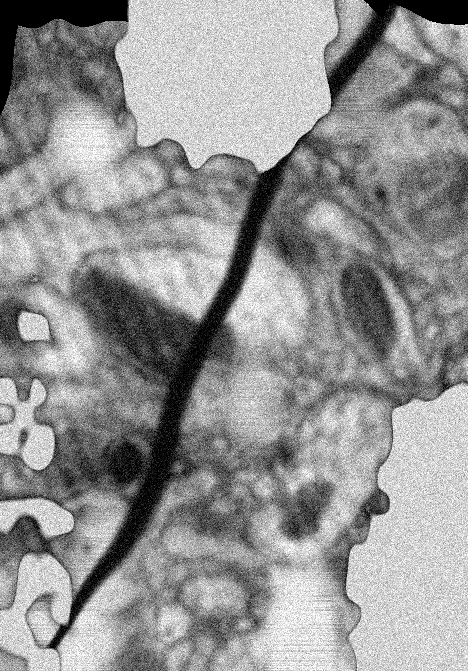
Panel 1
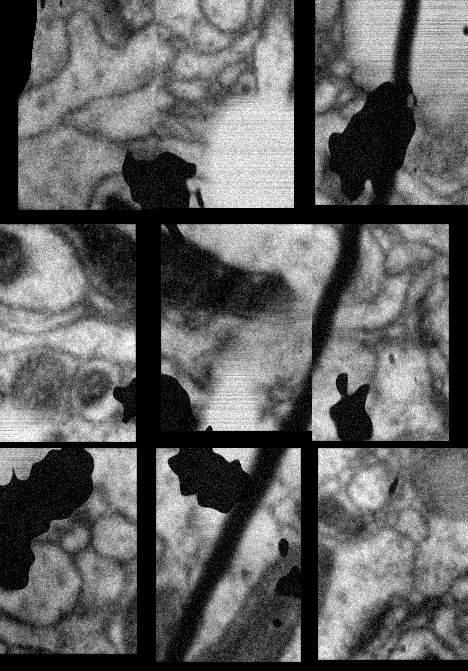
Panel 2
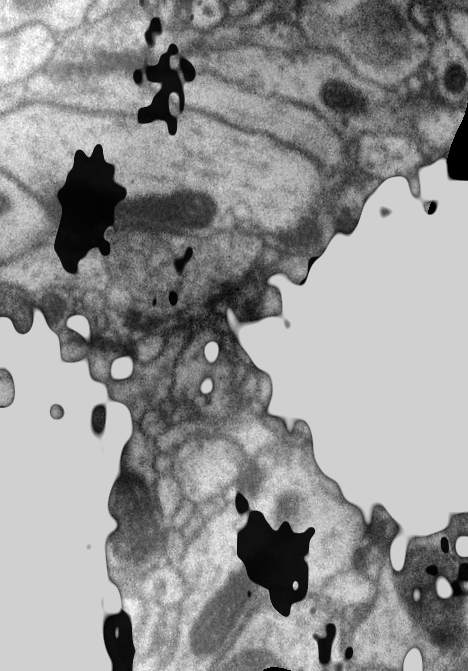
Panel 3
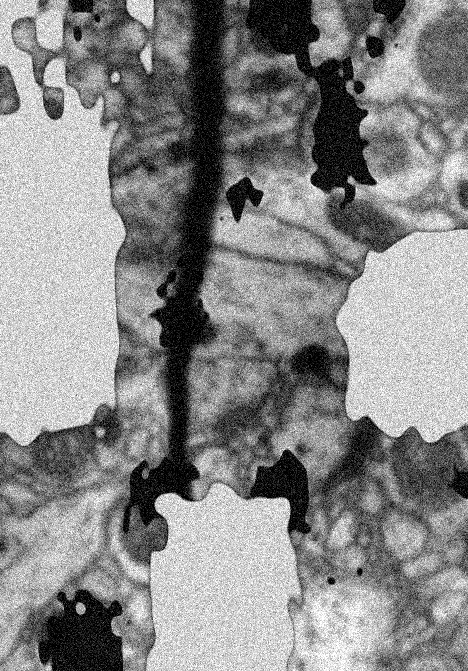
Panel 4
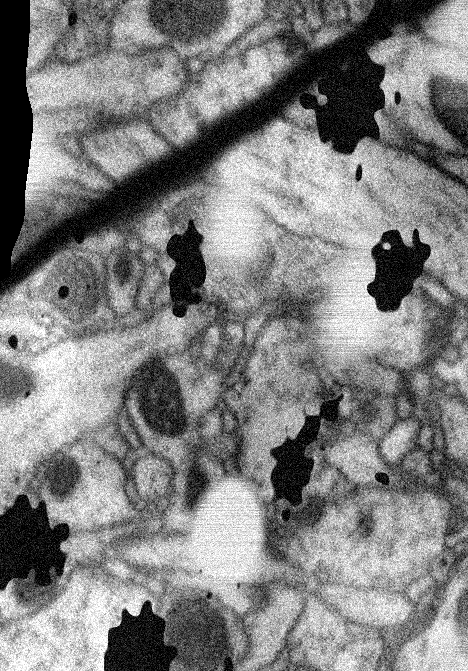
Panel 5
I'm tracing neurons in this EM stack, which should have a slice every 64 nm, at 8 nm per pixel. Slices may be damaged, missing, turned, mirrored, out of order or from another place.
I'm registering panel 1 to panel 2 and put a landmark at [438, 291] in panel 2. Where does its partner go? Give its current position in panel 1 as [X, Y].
[463, 342]

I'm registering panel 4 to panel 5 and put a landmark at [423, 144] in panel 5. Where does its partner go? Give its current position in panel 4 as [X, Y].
[328, 251]

